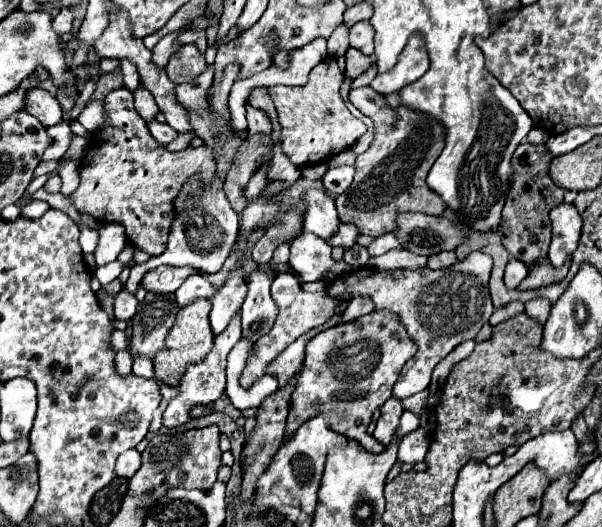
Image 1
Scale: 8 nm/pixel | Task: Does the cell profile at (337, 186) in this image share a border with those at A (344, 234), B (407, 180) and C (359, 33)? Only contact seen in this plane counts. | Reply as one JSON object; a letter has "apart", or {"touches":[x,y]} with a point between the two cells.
{"A":"apart","B":{"touches":[349,184]},"C":"apart"}

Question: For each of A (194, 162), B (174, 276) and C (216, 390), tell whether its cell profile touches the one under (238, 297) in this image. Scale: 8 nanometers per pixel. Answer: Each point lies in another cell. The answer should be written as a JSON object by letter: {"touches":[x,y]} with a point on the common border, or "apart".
{"A":"apart","B":"apart","C":{"touches":[228,325]}}

